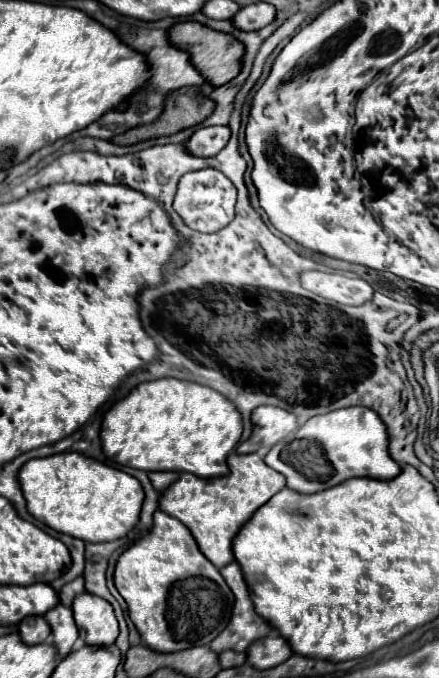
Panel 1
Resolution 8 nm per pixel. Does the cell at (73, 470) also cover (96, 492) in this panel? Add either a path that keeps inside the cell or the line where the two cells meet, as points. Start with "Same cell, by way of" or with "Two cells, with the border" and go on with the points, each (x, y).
Same cell, by way of (95, 480)

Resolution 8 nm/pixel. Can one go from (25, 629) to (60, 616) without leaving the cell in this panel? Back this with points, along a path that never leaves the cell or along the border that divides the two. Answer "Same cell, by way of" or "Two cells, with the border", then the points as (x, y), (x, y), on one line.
Two cells, with the border (43, 616), (46, 619), (46, 622), (48, 622), (48, 624), (50, 625), (51, 633)

